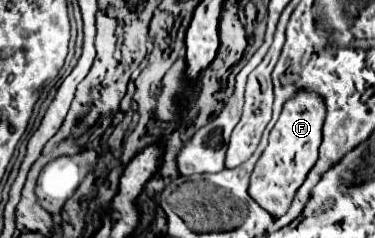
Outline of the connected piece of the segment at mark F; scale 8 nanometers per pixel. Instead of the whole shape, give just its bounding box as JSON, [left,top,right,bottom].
[249,90,327,218]

